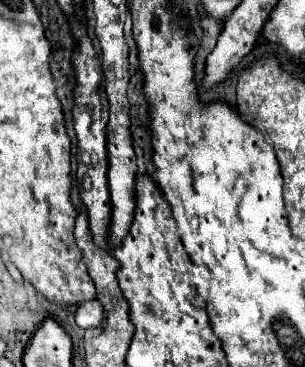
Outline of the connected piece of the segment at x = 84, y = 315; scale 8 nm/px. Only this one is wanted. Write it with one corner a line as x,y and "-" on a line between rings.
88,300
88,302
78,306
76,324
80,328
84,328
84,330
92,328
92,326
98,326
102,322
102,314
104,314
104,310
102,310
100,302
98,300

